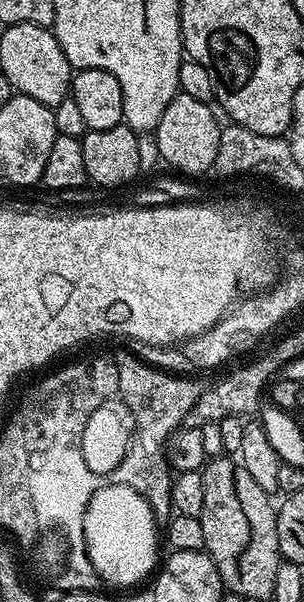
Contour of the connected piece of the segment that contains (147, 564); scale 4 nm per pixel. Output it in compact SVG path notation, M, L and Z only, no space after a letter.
M108 482L97 487L85 508L83 534L87 559L104 584L134 586L159 563L160 528L149 501L135 485Z

